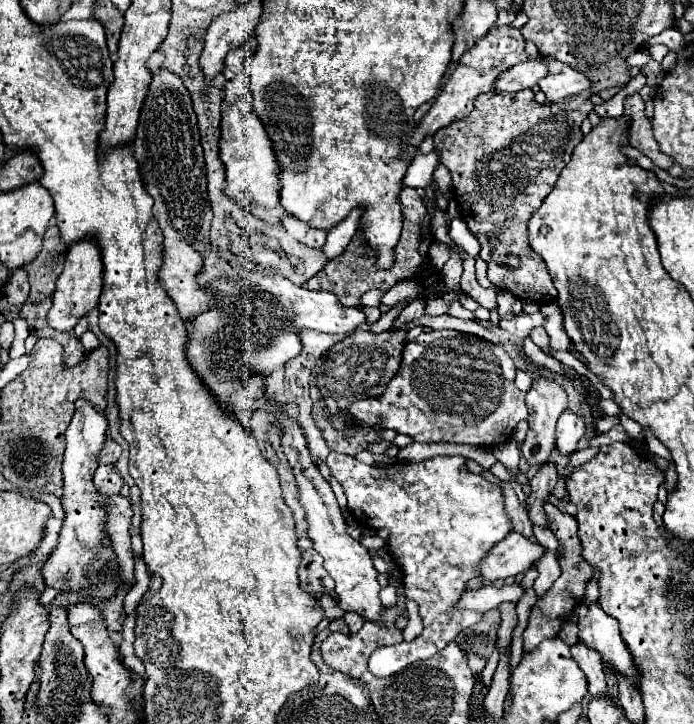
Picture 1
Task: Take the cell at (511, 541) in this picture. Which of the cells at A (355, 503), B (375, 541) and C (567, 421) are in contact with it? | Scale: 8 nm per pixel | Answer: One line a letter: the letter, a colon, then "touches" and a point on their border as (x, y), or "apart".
A: touches (487, 552)
B: apart
C: apart

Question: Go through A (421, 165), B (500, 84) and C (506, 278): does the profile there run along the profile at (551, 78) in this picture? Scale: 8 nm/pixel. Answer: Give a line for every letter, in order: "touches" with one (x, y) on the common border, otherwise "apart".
A: apart
B: touches (544, 70)
C: touches (568, 97)

